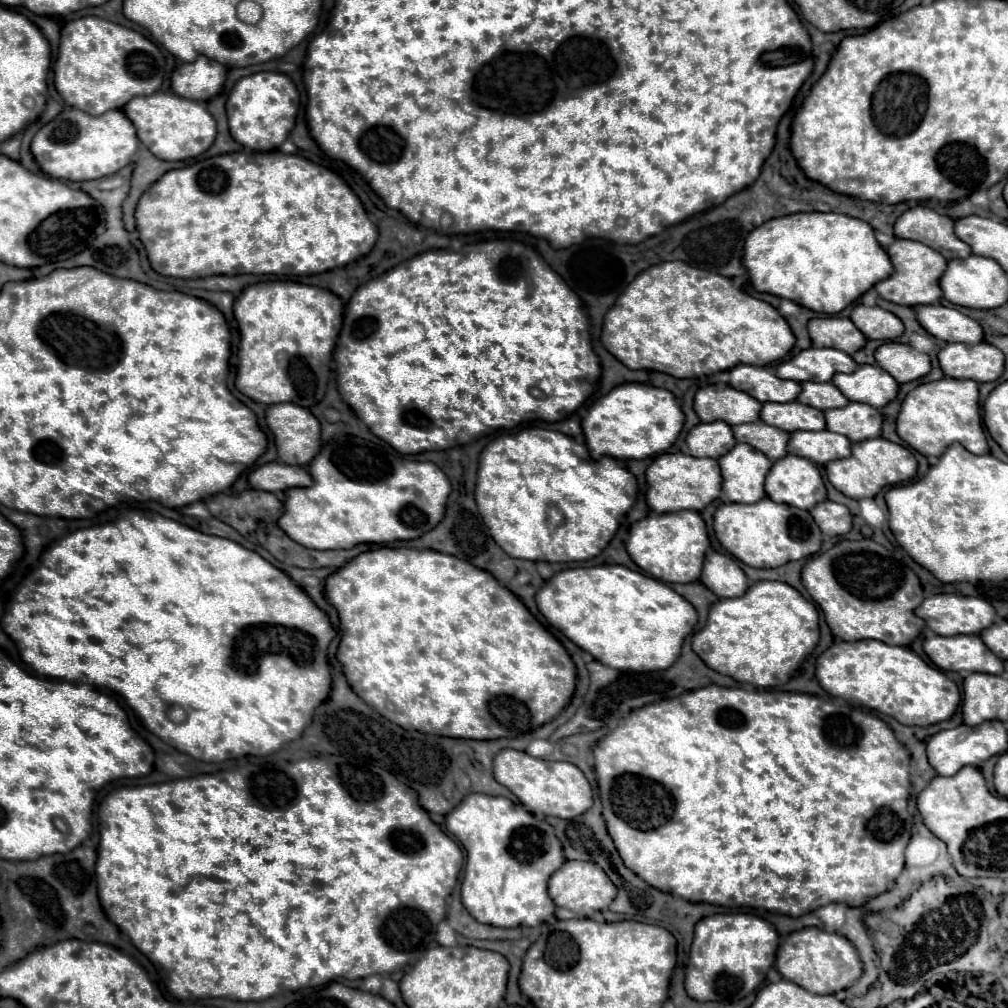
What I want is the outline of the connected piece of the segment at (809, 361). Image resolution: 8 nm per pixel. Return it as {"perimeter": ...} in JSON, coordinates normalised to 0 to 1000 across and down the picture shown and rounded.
{"perimeter":[[[803,344],[783,358],[777,358],[771,364],[773,376],[787,378],[824,378],[828,370],[846,370],[850,360],[836,348],[830,346],[811,346]]]}

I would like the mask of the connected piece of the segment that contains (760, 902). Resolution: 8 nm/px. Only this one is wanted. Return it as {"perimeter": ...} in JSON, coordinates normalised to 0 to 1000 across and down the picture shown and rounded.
{"perimeter":[[[703,680],[697,684],[682,686],[676,691],[660,693],[648,699],[630,703],[620,717],[598,731],[590,743],[590,767],[598,797],[598,811],[610,840],[620,858],[632,866],[640,876],[666,886],[670,890],[704,896],[717,900],[747,900],[759,904],[773,904],[783,910],[805,906],[822,896],[838,896],[854,900],[862,892],[876,888],[898,860],[898,840],[906,826],[906,809],[902,807],[902,745],[888,733],[888,727],[872,711],[854,705],[846,699],[818,697],[807,689],[783,686],[739,686]]]}

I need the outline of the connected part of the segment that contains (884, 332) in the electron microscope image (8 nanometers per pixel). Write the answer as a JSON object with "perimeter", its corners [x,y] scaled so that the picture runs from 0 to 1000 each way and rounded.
{"perimeter":[[[850,303],[844,309],[844,318],[850,322],[850,326],[854,326],[854,330],[858,330],[860,336],[886,338],[898,328],[894,316],[874,305]]]}

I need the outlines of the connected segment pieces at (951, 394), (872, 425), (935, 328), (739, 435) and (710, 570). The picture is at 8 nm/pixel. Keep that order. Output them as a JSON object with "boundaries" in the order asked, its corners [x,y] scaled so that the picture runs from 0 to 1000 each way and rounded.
{"boundaries":[[[[941,376],[916,380],[908,384],[896,398],[890,414],[890,432],[918,453],[934,453],[943,439],[953,439],[967,451],[981,449],[981,441],[973,424],[971,382],[963,376]]],[[[842,400],[834,406],[818,408],[820,426],[842,434],[842,438],[858,438],[874,434],[874,408],[858,400]]],[[[910,303],[908,309],[914,324],[938,340],[969,342],[975,338],[973,322],[949,307],[936,303]]],[[[747,418],[747,420],[737,420],[727,424],[731,439],[741,439],[749,443],[751,447],[759,449],[765,457],[773,457],[775,453],[781,451],[781,439],[783,439],[783,430],[759,422],[757,418]]],[[[707,545],[699,551],[695,578],[711,592],[735,592],[735,588],[743,582],[743,574],[733,559]]]]}

